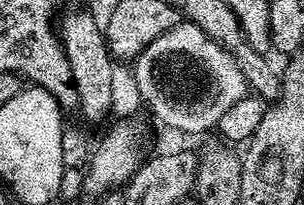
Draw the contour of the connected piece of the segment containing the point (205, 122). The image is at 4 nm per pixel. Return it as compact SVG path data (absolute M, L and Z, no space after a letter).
M183 19L162 33L134 58L135 85L147 109L163 125L179 133L214 130L221 115L237 99L248 96L249 86L234 59L200 26Z

